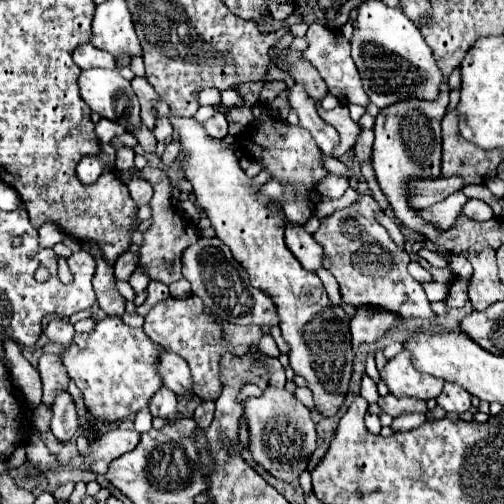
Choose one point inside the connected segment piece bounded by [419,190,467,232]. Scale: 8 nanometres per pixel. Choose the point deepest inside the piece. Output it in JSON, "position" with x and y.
{"position":[442,215]}

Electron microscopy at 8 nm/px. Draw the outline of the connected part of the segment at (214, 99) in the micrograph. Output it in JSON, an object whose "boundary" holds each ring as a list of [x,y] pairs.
{"boundary":[[[205,88],[205,92],[199,94],[199,104],[201,106],[221,108],[221,92],[219,90],[213,90],[213,88]]]}

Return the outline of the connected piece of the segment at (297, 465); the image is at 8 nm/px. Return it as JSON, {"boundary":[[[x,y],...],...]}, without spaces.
{"boundary":[[[267,386],[259,398],[247,398],[243,402],[243,418],[249,428],[247,450],[253,460],[263,466],[271,476],[287,484],[299,480],[307,470],[307,462],[317,448],[317,432],[311,410],[301,404],[293,392],[285,388]]]}

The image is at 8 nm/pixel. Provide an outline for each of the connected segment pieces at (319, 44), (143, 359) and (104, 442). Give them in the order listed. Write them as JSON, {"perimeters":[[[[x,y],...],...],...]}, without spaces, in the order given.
{"perimeters":[[[[311,24],[307,30],[307,40],[309,40],[309,48],[303,52],[303,56],[307,56],[307,60],[319,70],[319,74],[323,76],[327,90],[339,98],[341,104],[361,104],[367,106],[369,104],[369,96],[363,90],[359,72],[355,68],[355,62],[351,58],[349,52],[349,40],[345,36],[341,36],[341,32],[325,28],[321,24]]],[[[105,316],[95,322],[91,332],[75,334],[71,346],[61,354],[61,362],[81,390],[87,412],[95,416],[95,420],[117,422],[147,408],[153,392],[163,386],[155,372],[157,356],[163,352],[165,350],[153,344],[143,328],[131,328],[119,316]]],[[[111,430],[103,436],[99,436],[95,442],[89,444],[89,450],[85,456],[77,454],[71,458],[71,466],[89,470],[93,474],[105,474],[111,460],[123,456],[125,452],[131,452],[139,444],[139,432],[135,430]]]]}

